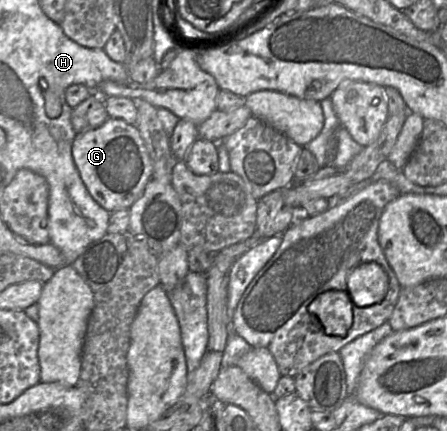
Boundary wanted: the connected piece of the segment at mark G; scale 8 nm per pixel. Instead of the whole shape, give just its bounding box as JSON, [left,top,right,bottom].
[72,117,153,213]

